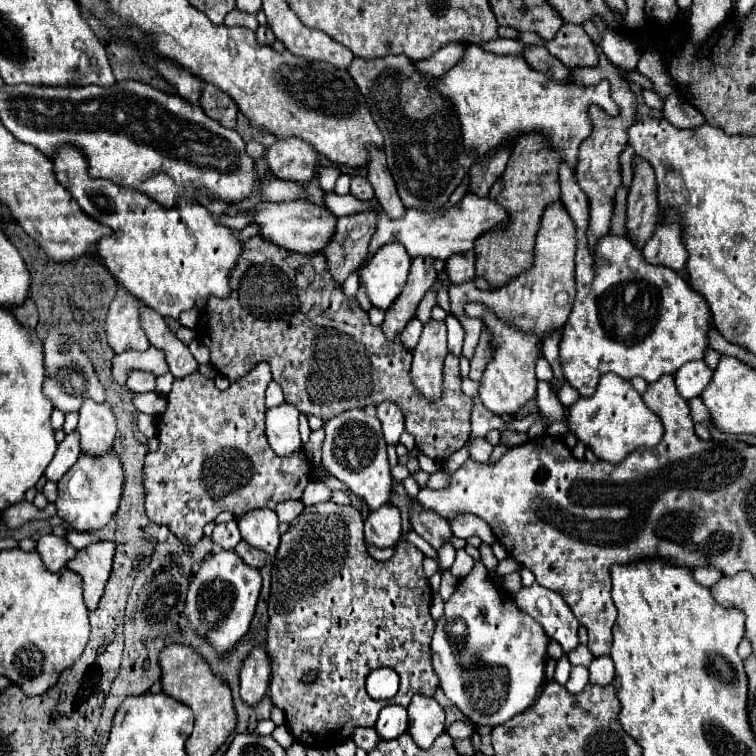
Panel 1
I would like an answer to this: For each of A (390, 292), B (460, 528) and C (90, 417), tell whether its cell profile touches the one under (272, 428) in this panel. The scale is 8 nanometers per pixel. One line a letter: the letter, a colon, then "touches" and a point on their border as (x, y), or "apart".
A: apart
B: apart
C: apart

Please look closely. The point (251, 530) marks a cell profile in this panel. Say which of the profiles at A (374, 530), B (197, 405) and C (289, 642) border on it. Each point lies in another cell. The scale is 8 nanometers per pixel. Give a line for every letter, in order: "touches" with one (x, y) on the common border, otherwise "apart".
A: apart
B: touches (256, 510)
C: touches (278, 547)

